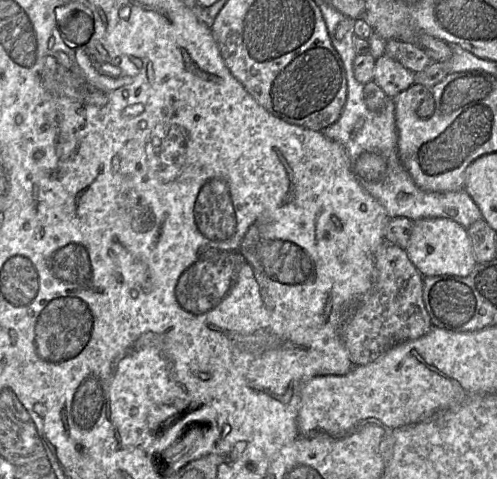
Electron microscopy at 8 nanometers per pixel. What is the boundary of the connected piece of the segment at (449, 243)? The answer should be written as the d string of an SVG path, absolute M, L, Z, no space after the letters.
M423 218L414 221L407 247L408 258L423 277L436 275L468 276L477 261L467 229L448 218Z

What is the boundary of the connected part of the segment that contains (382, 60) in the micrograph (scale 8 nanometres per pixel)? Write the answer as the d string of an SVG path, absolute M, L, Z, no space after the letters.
M386 54L376 59L373 81L387 97L394 99L408 89L415 81L415 73Z

